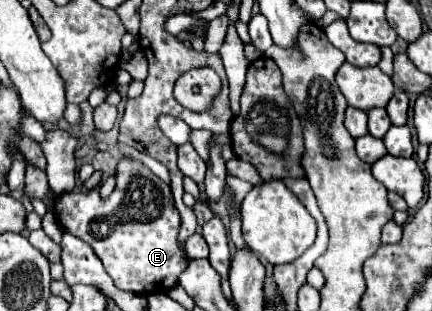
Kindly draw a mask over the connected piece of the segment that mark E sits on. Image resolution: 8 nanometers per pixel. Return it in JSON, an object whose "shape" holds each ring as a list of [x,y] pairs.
{"shape":[[[132,158],[120,160],[116,190],[110,198],[102,200],[98,190],[80,194],[68,192],[56,200],[56,216],[64,230],[86,240],[94,248],[108,276],[114,280],[114,286],[120,290],[136,294],[166,292],[166,280],[168,290],[174,288],[178,276],[186,268],[186,258],[176,242],[180,214],[174,208],[170,186]]]}

